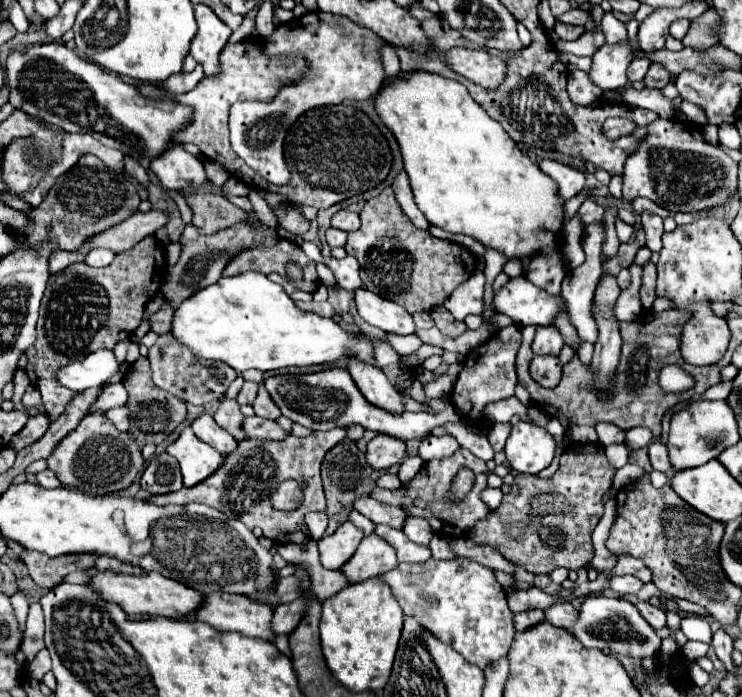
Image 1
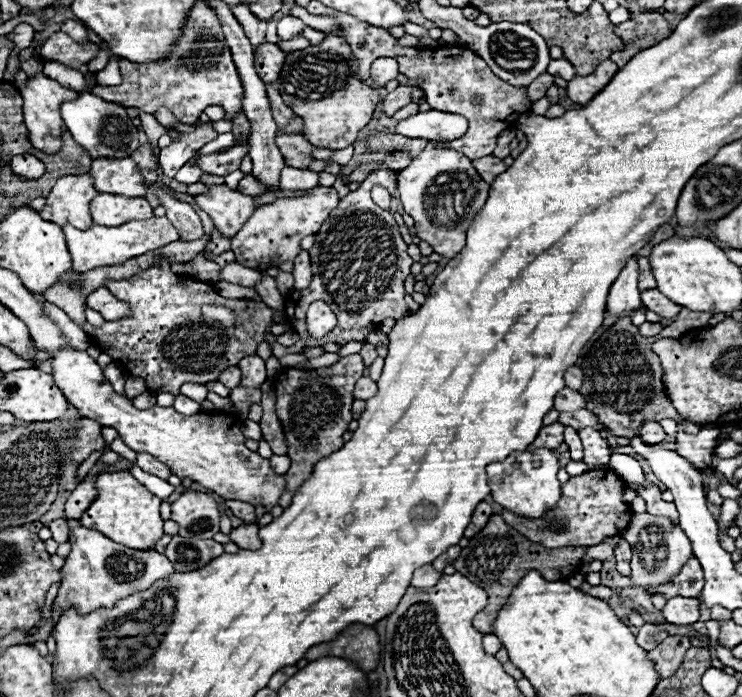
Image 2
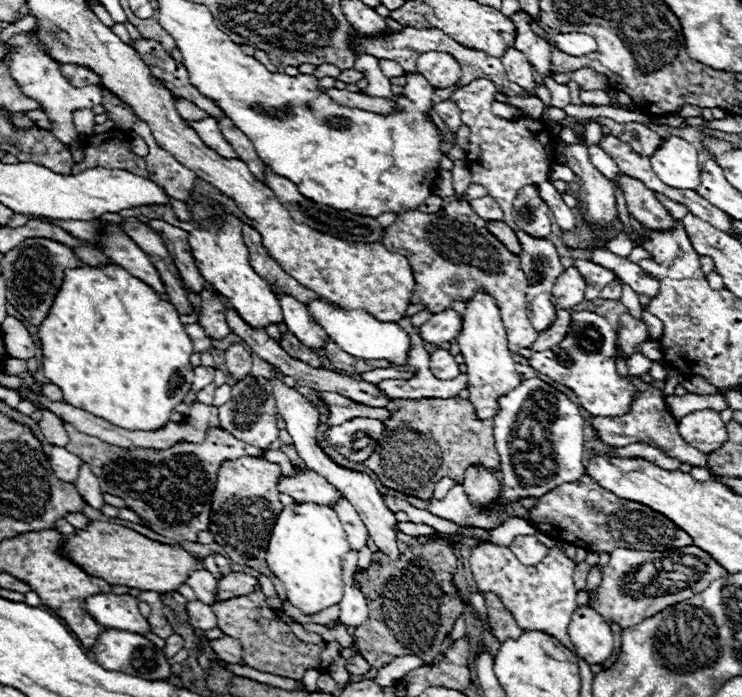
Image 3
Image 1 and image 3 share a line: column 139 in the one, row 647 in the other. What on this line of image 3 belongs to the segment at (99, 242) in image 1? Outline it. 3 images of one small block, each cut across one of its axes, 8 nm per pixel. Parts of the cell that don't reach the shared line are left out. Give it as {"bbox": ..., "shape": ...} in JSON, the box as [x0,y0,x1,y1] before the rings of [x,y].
{"bbox":[212,636,242,664],"shape":[[[224,636],[220,640],[212,640],[212,650],[218,654],[220,660],[230,662],[230,664],[240,664],[242,662],[242,644],[230,636]]]}

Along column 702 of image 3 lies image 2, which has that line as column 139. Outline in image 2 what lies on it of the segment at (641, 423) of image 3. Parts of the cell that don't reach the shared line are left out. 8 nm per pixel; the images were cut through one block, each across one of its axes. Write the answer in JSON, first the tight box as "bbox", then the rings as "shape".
{"bbox":[136,452,170,480],"shape":[[[140,452],[138,456],[136,456],[136,464],[144,470],[144,472],[148,472],[148,474],[154,474],[154,476],[158,476],[158,478],[162,478],[162,480],[166,480],[168,476],[170,476],[170,470],[168,470],[168,466],[164,466],[160,460],[156,460],[156,458],[152,458],[150,454],[144,454],[144,452]]]}

